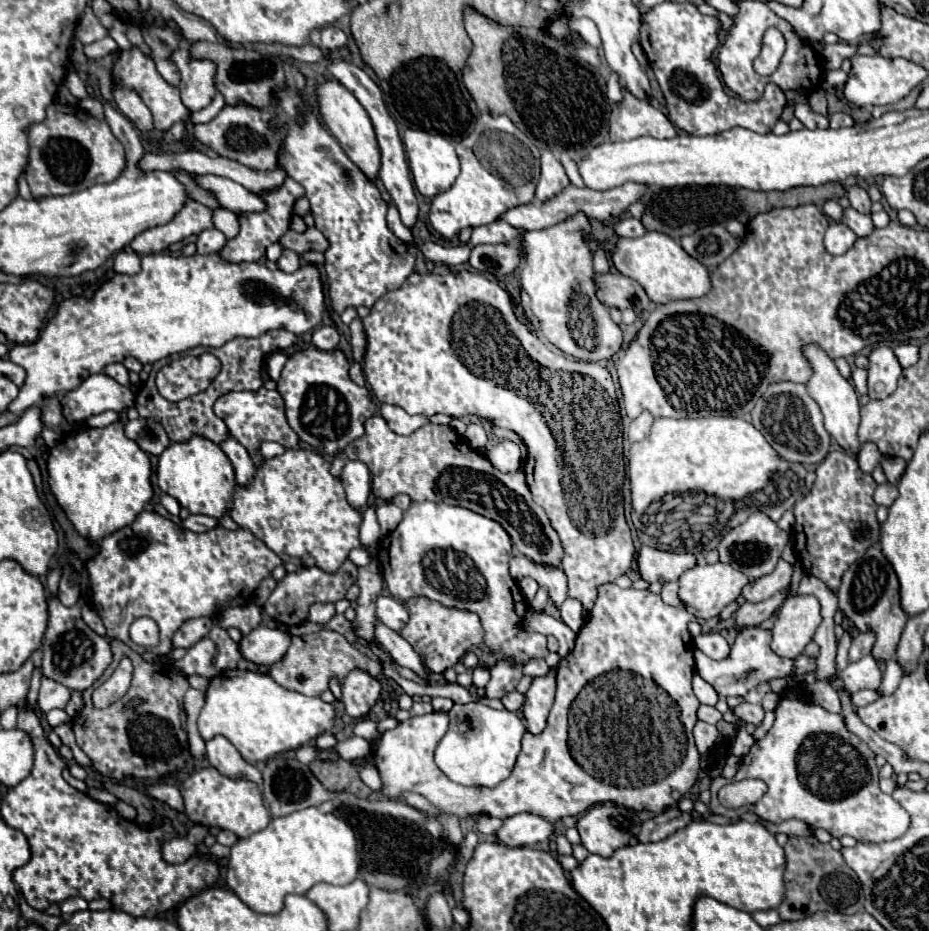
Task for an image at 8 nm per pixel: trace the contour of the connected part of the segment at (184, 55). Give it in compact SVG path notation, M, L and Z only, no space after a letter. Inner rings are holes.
M187 46L177 48L169 62L179 68L181 74L181 100L191 110L197 112L211 104L215 98L215 64L209 60L189 60Z

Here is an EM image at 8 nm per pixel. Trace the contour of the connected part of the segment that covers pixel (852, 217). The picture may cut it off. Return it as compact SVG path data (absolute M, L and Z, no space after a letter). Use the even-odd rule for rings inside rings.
M847 208L843 212L843 224L847 224L859 238L865 238L875 230L871 218L867 214L861 214L861 212L853 210L853 208Z

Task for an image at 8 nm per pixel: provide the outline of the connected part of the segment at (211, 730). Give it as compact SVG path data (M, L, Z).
M227 670L211 678L211 684L207 688L205 706L201 708L201 714L197 718L197 728L201 738L207 742L215 736L225 736L247 762L263 762L275 754L295 750L303 744L309 744L319 734L331 730L335 724L335 710L331 704L325 704L321 698L309 698L301 696L299 692L287 690L279 686L271 676L249 672L249 670Z

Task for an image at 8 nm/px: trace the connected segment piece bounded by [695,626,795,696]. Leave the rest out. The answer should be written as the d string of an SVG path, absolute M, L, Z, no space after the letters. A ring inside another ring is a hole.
M751 628L737 634L731 654L725 660L711 660L701 650L695 650L695 668L703 680L707 680L721 696L747 696L749 690L775 678L787 678L795 670L793 658L781 658L771 650L771 630Z

